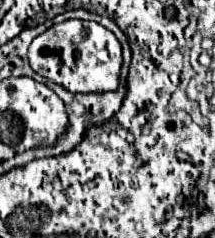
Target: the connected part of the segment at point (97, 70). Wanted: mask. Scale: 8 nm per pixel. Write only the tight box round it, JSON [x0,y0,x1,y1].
[29,20,123,94]

